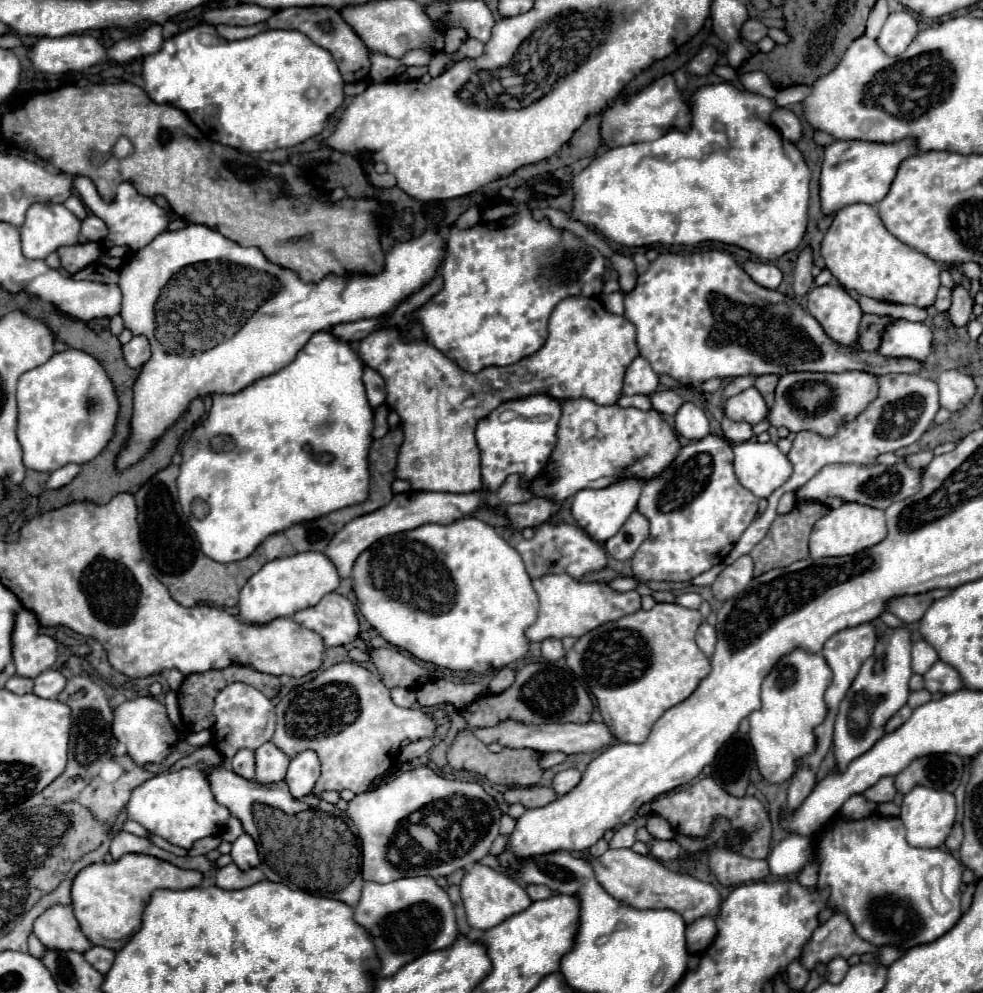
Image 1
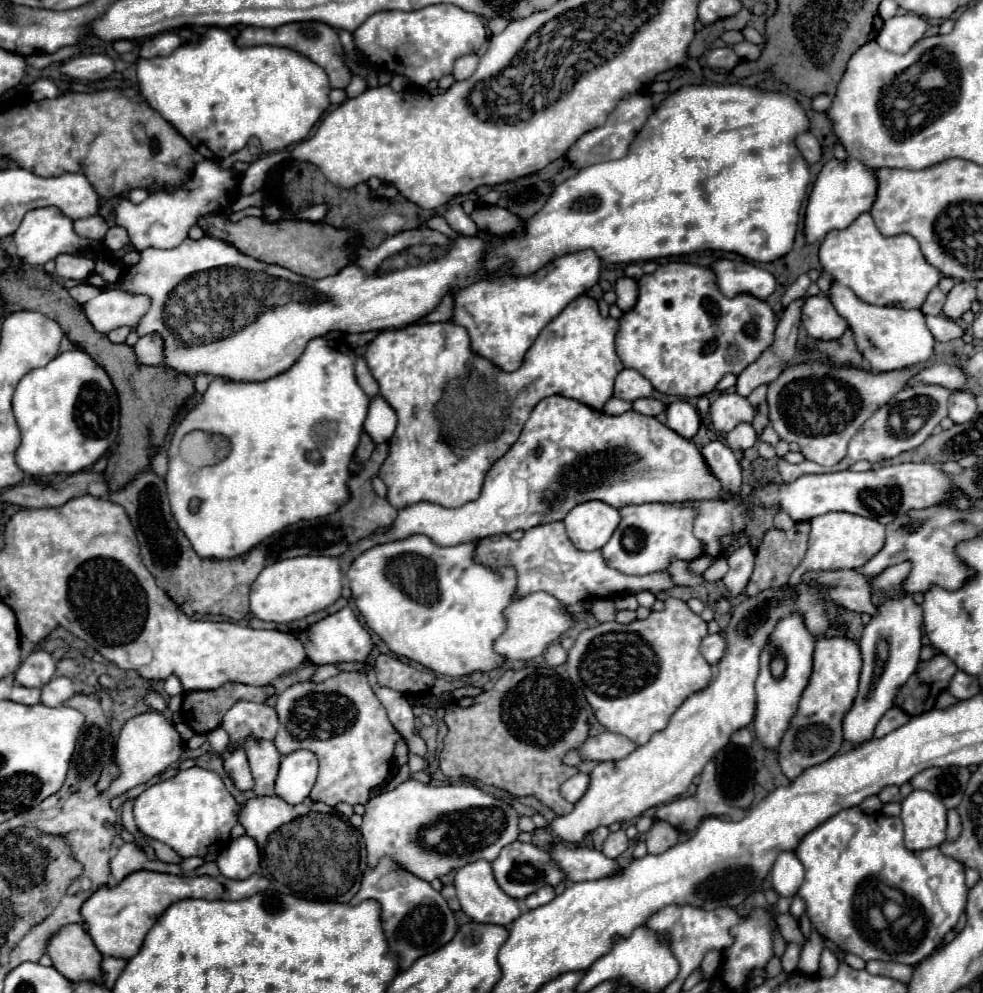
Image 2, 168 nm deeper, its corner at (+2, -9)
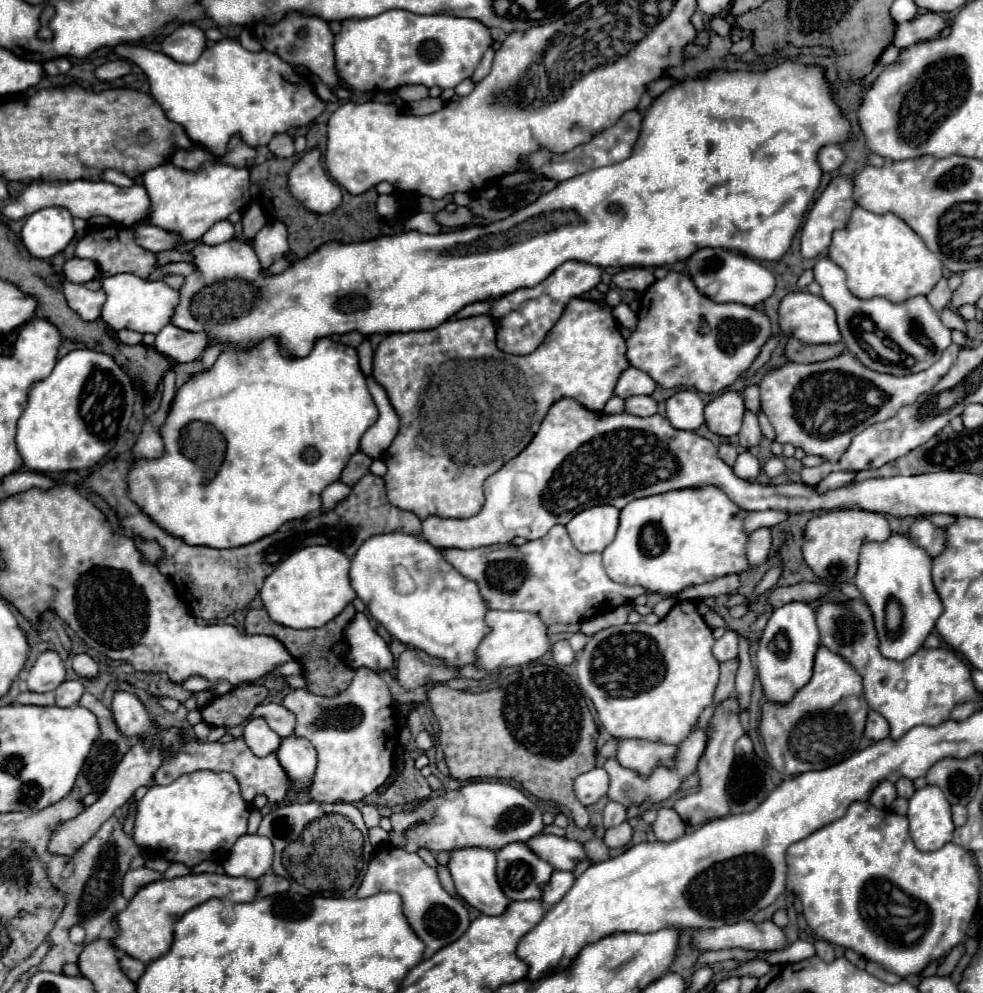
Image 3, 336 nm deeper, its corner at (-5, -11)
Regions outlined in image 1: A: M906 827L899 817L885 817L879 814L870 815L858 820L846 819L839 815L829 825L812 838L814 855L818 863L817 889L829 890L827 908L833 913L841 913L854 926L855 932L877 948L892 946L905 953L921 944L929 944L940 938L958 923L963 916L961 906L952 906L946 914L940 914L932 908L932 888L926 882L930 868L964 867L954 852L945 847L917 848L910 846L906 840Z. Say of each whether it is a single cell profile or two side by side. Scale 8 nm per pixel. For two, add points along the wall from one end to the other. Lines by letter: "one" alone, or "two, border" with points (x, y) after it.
A: one

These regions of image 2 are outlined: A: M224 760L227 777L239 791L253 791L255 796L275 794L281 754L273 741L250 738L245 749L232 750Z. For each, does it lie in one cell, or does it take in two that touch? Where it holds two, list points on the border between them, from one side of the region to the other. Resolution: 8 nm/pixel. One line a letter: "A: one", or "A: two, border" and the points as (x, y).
A: two, border (245, 749), (253, 780), (252, 789)

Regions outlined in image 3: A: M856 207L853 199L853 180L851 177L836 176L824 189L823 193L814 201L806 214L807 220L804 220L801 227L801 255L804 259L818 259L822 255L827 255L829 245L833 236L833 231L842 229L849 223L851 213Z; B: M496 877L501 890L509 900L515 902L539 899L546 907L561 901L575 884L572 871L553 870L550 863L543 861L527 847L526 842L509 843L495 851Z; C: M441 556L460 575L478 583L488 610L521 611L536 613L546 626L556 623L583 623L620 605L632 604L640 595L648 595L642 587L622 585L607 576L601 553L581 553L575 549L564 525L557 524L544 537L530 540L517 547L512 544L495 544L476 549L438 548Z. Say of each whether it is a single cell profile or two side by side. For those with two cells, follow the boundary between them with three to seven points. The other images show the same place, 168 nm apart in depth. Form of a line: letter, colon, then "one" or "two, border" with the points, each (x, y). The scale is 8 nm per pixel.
A: one
B: two, border (554, 870), (542, 889), (540, 900)
C: one

